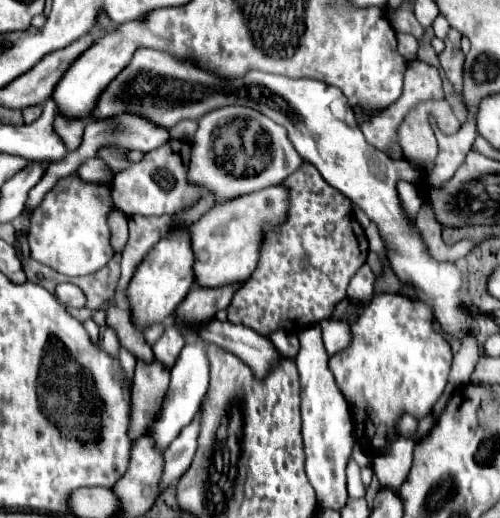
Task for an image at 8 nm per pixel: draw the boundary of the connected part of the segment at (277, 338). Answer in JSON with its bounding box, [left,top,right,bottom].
[271,332,299,358]

